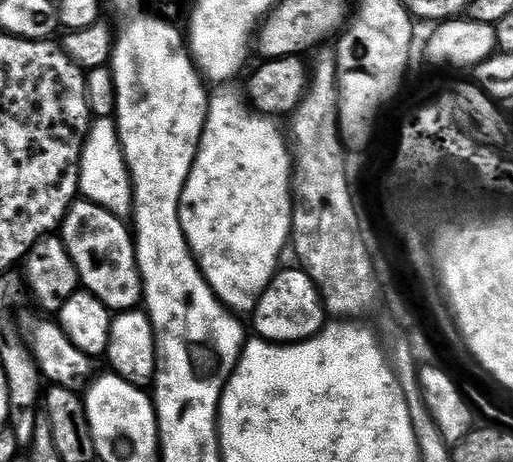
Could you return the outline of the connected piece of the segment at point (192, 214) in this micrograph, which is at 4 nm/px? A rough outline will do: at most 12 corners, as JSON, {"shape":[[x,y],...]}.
{"shape":[[210,100],[179,216],[220,303],[251,313],[293,214],[285,135]]}

